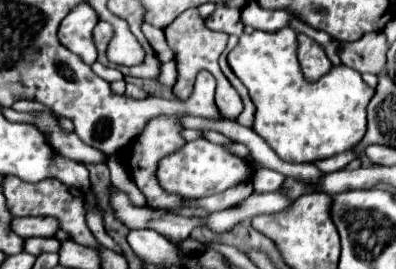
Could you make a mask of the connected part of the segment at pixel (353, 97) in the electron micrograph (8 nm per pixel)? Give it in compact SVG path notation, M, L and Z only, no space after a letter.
M284 28L280 32L252 32L242 34L238 46L228 54L228 64L234 74L248 88L250 98L256 106L254 130L260 134L266 144L284 160L294 164L316 162L334 154L340 154L366 134L366 106L374 94L374 90L360 78L360 74L346 66L334 66L326 76L316 82L308 82L302 74L297 59L298 33L292 28Z

